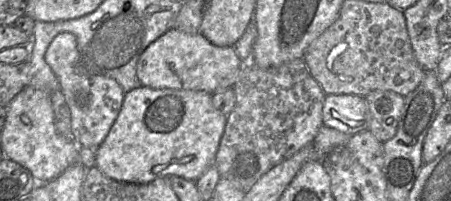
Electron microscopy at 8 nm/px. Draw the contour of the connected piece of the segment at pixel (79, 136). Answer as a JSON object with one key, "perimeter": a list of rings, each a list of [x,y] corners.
{"perimeter":[[[71,33],[56,36],[49,45],[45,60],[55,74],[71,113],[72,138],[79,147],[96,149],[108,135],[119,115],[125,92],[114,80],[105,76],[85,76],[78,72],[79,51]]]}

